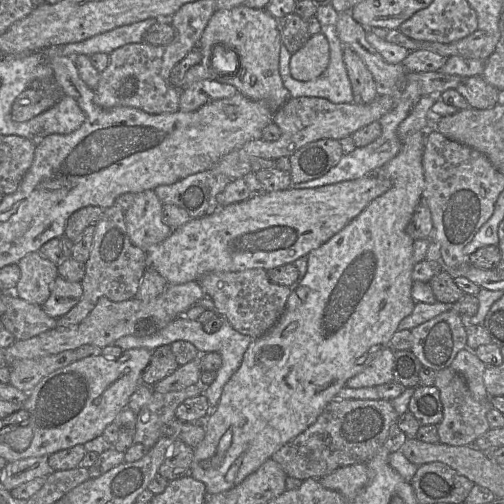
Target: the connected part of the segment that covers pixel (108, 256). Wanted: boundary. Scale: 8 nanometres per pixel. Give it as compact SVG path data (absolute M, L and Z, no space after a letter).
M114 204L104 209L103 216L95 225L92 248L85 262L85 275L81 281L83 294L70 311L56 319L57 328L80 324L102 297L114 302L134 298L147 268L145 251L135 246L130 240L122 208Z

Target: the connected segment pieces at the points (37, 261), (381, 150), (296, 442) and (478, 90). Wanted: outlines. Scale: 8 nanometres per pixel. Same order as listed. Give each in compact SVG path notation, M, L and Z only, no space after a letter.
M30 252L19 262L20 278L13 293L19 298L42 306L50 296L50 287L59 276L57 265L39 252Z
M396 97L396 105L394 108L382 116L378 121L382 129L382 133L379 138L367 146L356 147L355 150L351 153L344 154L339 163L331 168L323 176L310 181L292 184L291 187L297 189L316 188L338 182L356 180L367 175L376 175L382 166L384 166L388 161L393 159L399 153L401 149L401 143L397 134L397 130L400 123L410 114L416 102L417 101L414 101L414 99Z
M333 399L313 424L273 453L271 459L277 462L289 477L300 481L309 478L321 479L338 468L367 463L375 457L383 449L390 427L397 422L398 417L391 402L387 400Z
M483 76L463 78L457 92L468 102L470 108L485 110L503 101L503 93L488 84Z

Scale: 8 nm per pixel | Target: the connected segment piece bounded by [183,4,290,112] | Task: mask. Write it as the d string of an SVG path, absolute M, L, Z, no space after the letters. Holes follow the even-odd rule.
M243 4L228 10L215 10L197 45L201 61L187 71L183 85L207 79L224 82L236 87L247 98L266 103L275 112L290 98L279 72L280 47L278 20L266 9L253 9ZM216 45L235 53L239 61L236 73L224 75L212 67L213 48Z

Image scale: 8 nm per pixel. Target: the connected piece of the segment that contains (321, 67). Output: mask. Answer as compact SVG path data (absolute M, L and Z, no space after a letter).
M321 32L312 35L308 42L290 58L289 67L293 78L313 81L320 77L330 62L330 47Z

